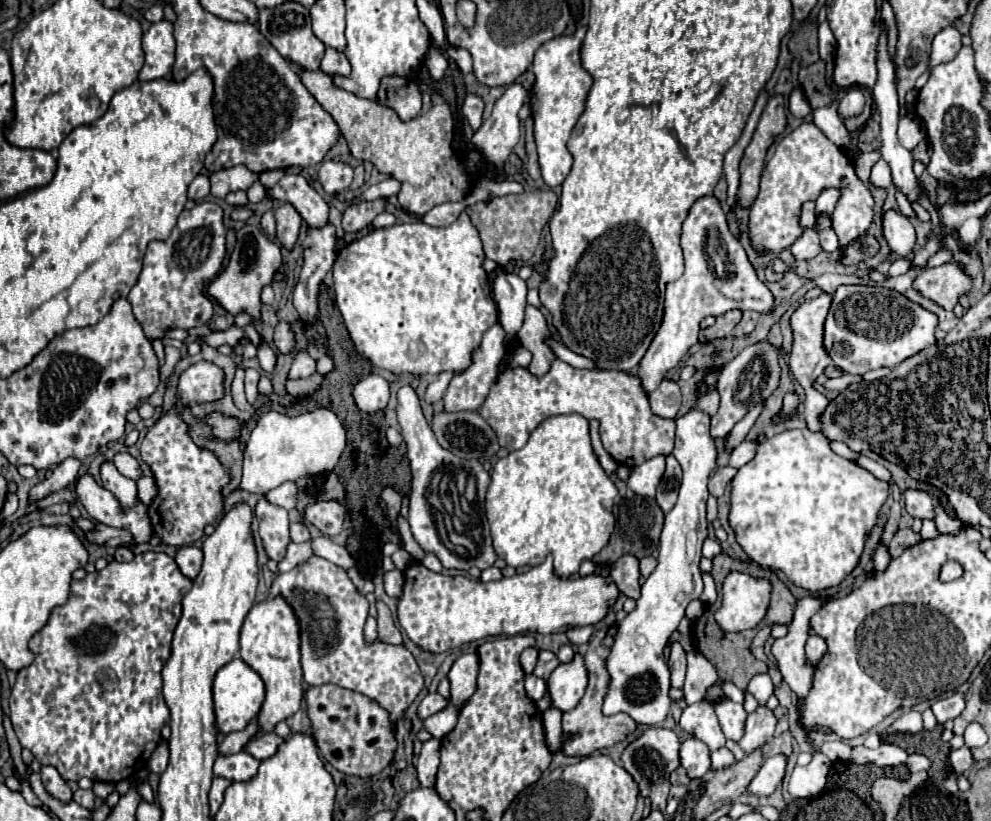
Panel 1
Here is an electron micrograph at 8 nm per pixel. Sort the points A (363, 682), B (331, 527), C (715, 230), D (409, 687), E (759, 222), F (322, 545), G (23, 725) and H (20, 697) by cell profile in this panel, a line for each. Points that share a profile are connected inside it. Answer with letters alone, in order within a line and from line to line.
A D
B
C
E
F
G H

